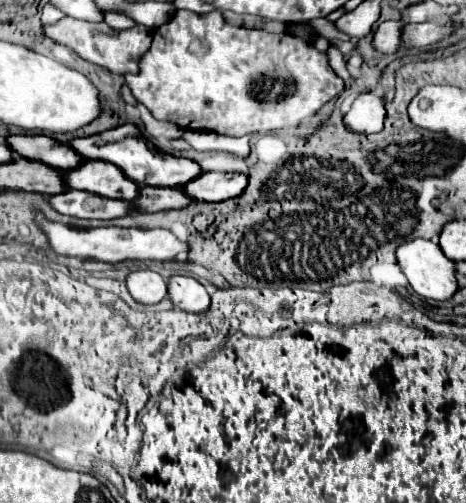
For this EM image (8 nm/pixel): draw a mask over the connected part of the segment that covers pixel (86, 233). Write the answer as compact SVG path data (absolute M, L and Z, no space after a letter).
M41 215L37 217L37 223L49 237L51 247L59 255L71 255L81 259L97 259L107 263L119 263L127 259L137 261L175 261L177 255L187 253L189 245L187 241L179 241L171 231L167 229L121 229L121 227L99 227L99 229L71 229L61 223L49 223Z

